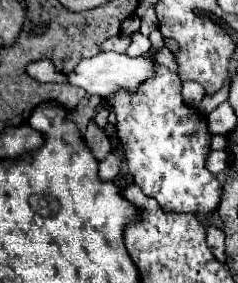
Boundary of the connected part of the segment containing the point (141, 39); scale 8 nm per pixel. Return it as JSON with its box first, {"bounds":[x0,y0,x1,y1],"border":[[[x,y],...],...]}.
{"bounds":[126,32,150,56],"border":[[[134,32],[134,34],[130,34],[130,38],[132,38],[132,44],[130,44],[128,50],[126,50],[128,56],[146,54],[146,52],[150,50],[150,40],[148,40],[148,36],[144,36],[144,34],[140,34],[140,32]]]}

